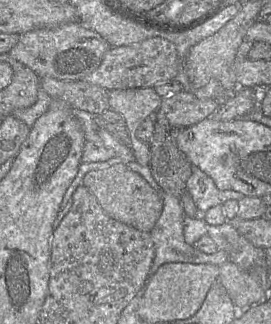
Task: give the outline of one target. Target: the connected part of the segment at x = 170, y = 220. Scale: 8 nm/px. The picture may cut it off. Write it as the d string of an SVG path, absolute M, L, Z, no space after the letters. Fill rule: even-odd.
M132 161L126 164L128 168L139 175L141 175L149 185L157 191L163 201L163 209L161 215L157 222L155 223L153 229L149 232L151 239L153 241L155 256L149 271L149 277L153 275L157 269L166 263L180 262L180 263L192 263L192 264L213 264L220 266L229 260L229 255L225 251L217 251L213 254L207 254L200 252L193 248L193 246L187 244L184 239L183 221L185 218L185 213L179 198L174 197L170 194L164 193L154 178L152 177L151 170L149 166L142 166L136 161Z

